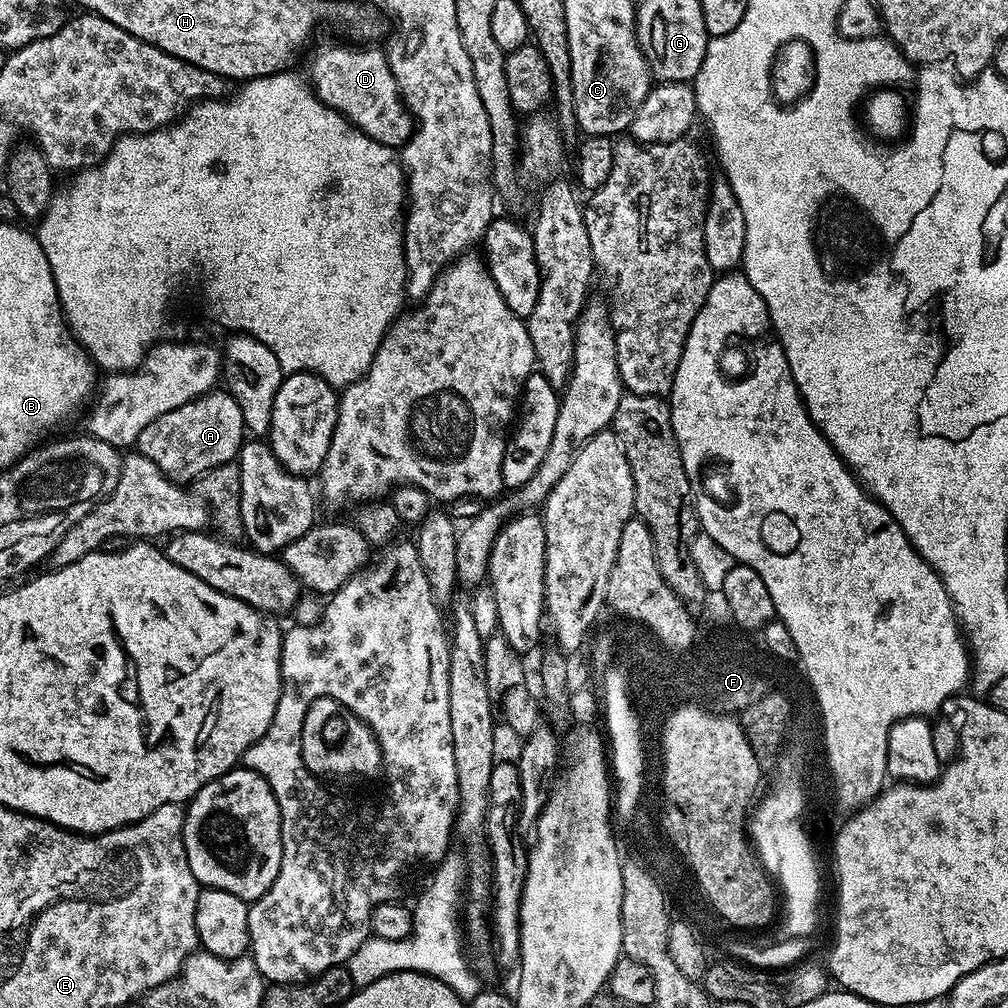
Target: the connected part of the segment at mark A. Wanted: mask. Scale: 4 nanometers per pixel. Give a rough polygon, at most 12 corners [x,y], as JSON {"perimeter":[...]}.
{"perimeter":[[213,390],[154,418],[136,439],[188,486],[239,457],[238,402]]}

